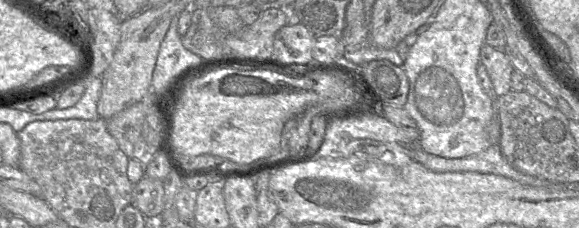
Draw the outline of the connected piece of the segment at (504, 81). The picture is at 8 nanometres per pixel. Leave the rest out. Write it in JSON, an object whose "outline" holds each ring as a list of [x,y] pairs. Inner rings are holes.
{"outline":[[[484,44],[480,50],[480,63],[486,68],[495,96],[505,95],[511,90],[511,75],[514,68],[503,49]]]}

